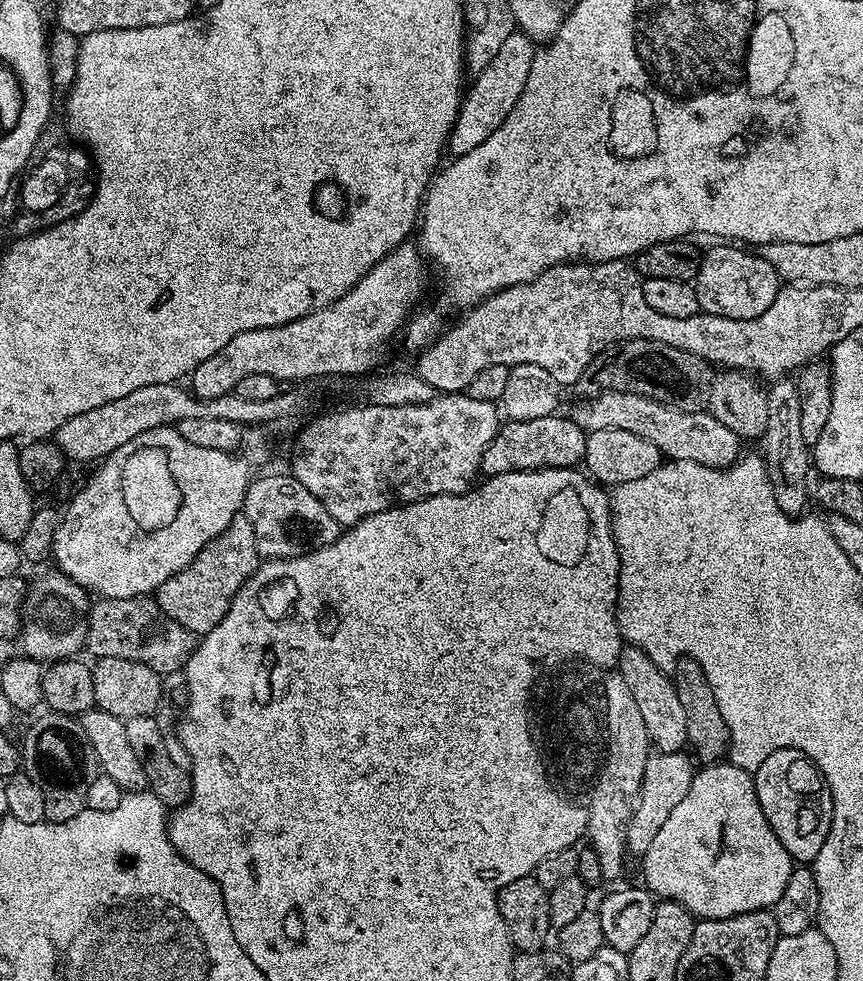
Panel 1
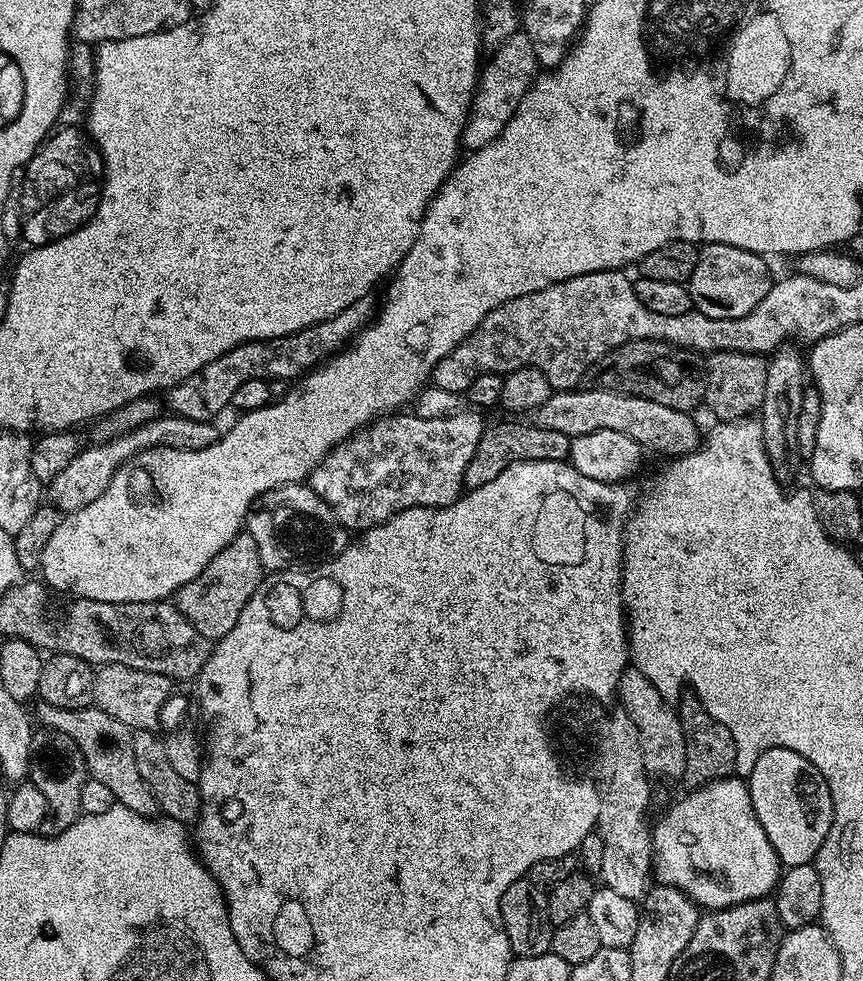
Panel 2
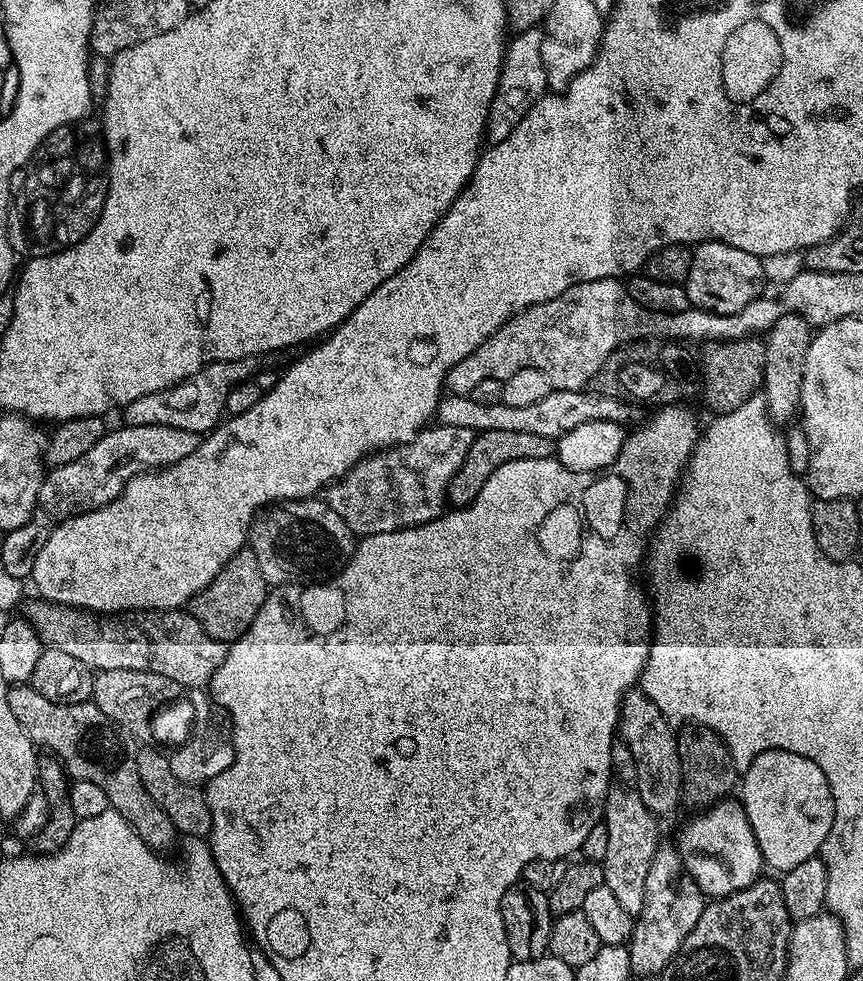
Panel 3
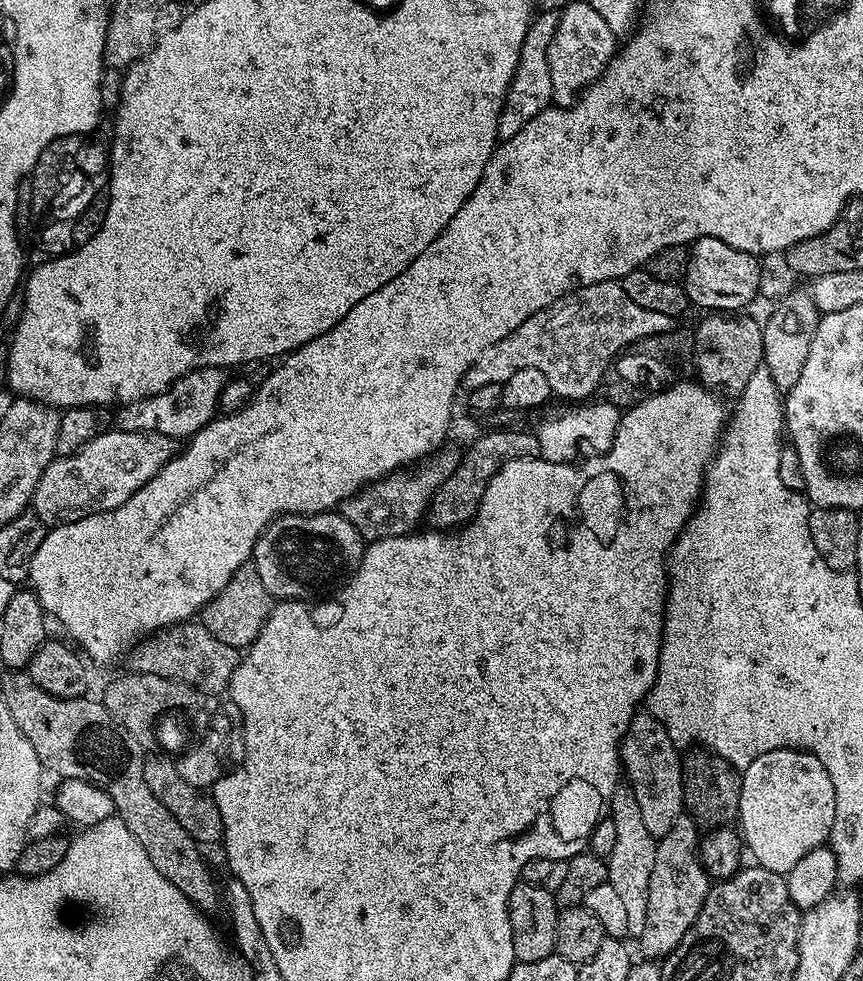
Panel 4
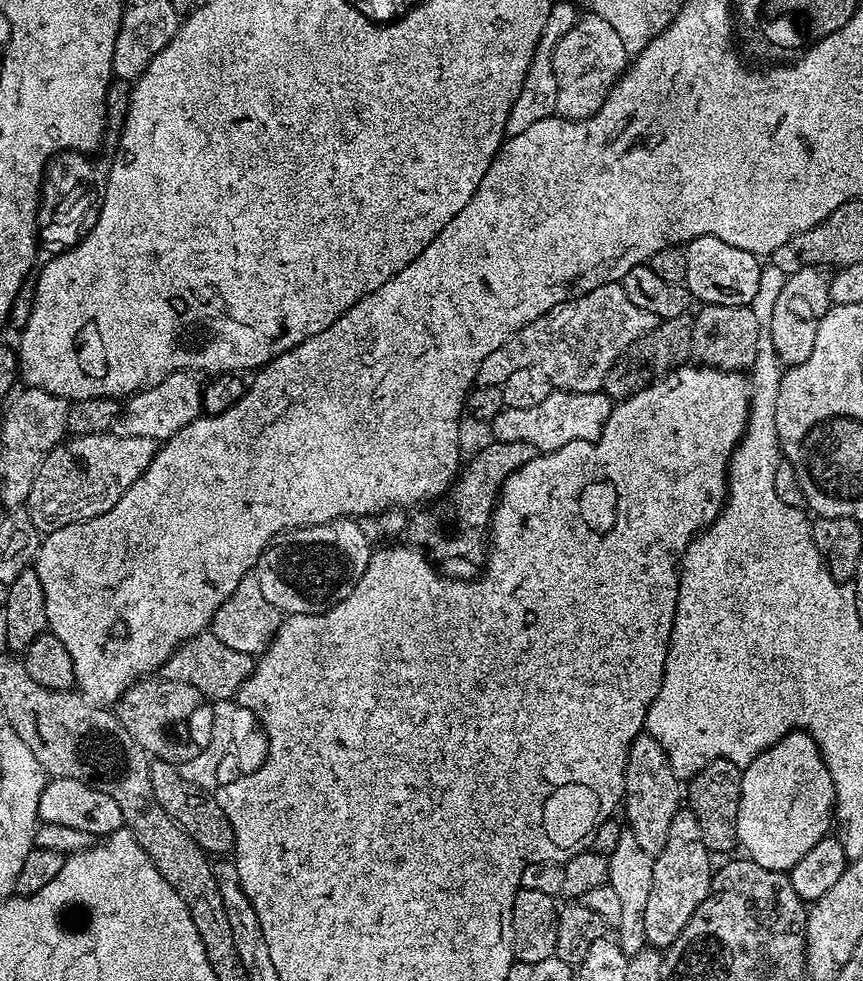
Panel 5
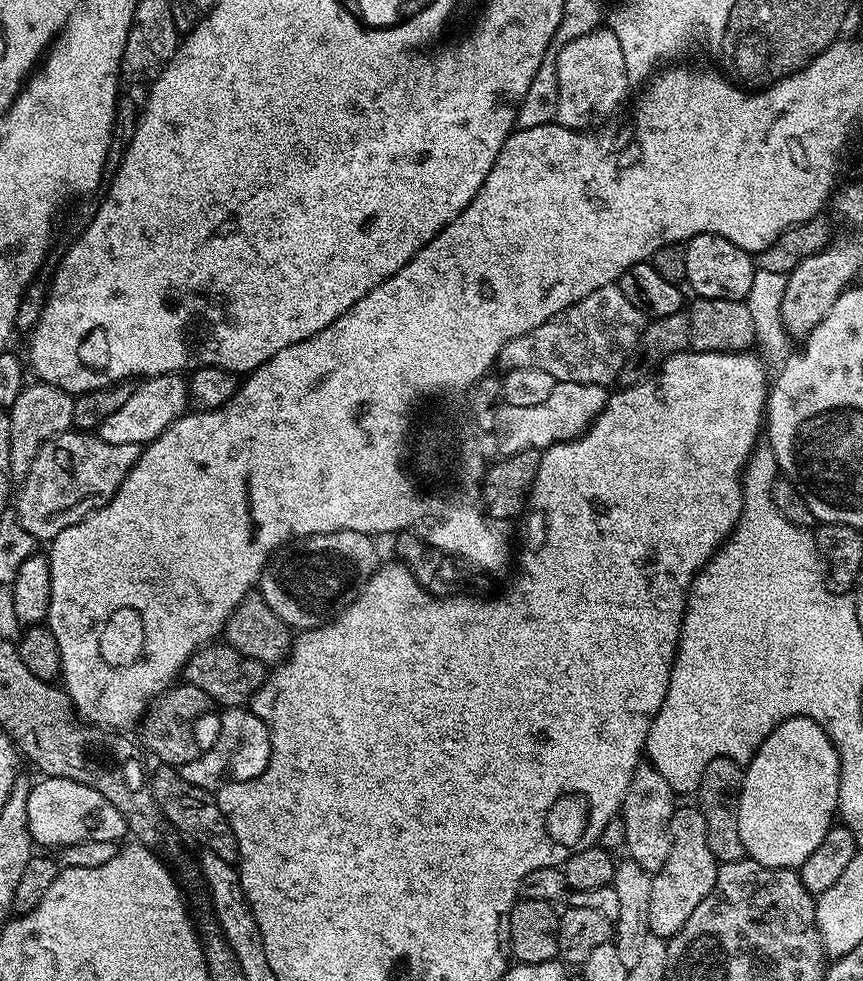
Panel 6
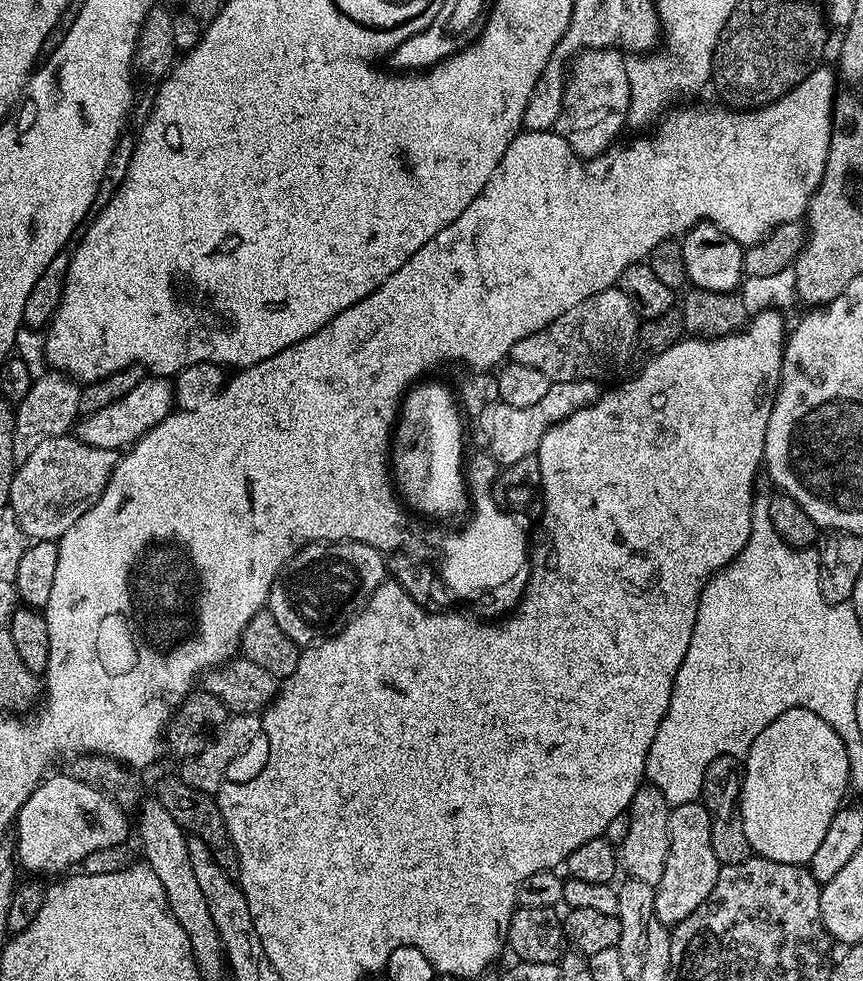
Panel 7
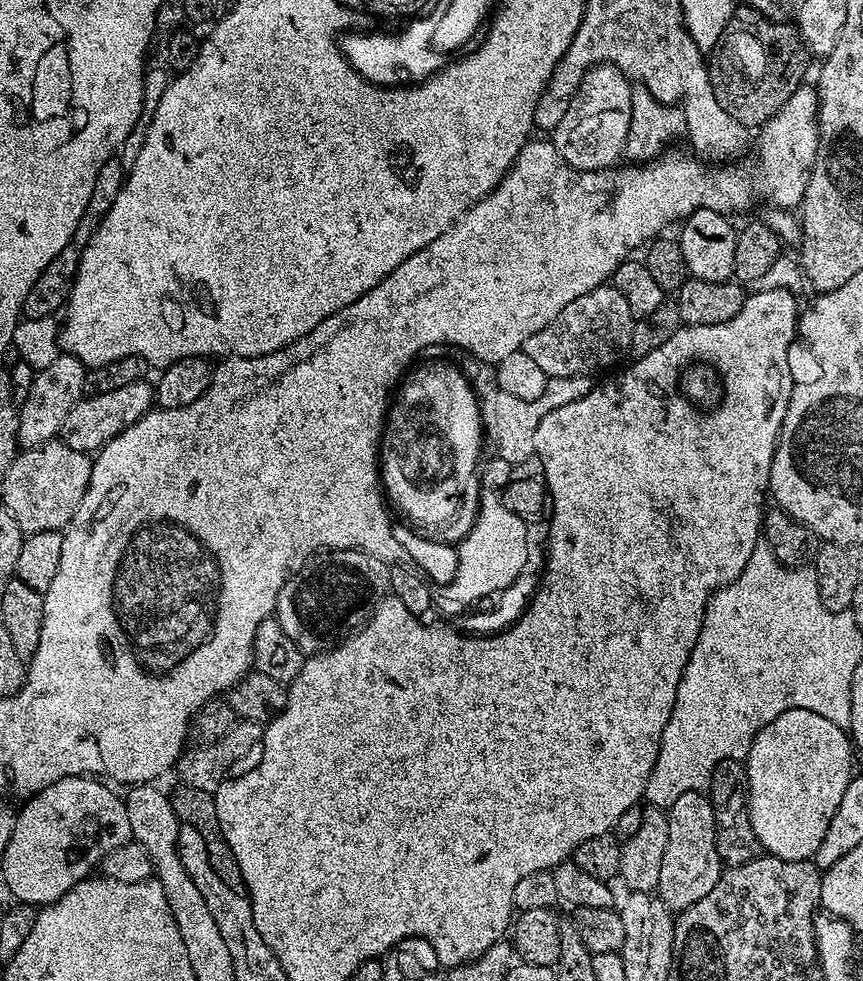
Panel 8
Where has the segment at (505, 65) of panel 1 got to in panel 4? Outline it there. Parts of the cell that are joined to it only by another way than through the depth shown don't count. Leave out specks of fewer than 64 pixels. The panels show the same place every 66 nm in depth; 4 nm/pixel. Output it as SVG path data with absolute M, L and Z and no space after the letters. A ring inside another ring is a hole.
M544 10L533 19L528 28L526 42L522 42L522 50L518 58L518 70L512 79L512 85L508 87L508 93L504 99L504 109L500 112L498 122L498 137L501 141L514 138L530 118L542 114L552 104L552 87L550 86L550 66L548 65L548 47L550 38L554 38L554 30L560 21L560 12L556 10Z

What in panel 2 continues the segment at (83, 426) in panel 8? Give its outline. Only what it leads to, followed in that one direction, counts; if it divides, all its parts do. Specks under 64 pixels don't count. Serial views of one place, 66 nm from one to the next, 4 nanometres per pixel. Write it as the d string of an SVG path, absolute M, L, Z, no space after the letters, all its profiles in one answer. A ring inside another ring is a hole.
M365 298L354 302L346 310L342 310L342 314L338 314L329 320L323 320L321 324L316 324L313 328L307 328L301 332L296 332L292 336L284 336L282 338L274 338L273 340L255 340L254 342L246 342L242 346L238 346L234 350L230 350L226 354L222 354L218 358L214 358L214 362L210 362L206 366L202 366L202 370L198 370L194 374L190 374L190 378L186 378L180 384L174 385L167 389L168 404L173 413L182 418L190 418L191 420L210 420L215 421L216 415L225 407L231 405L234 398L234 390L238 390L238 386L242 386L242 382L250 382L250 378L255 376L259 380L269 382L277 382L276 380L295 381L304 375L305 372L311 372L313 368L325 363L333 354L341 351L355 337L356 333L369 323L370 317L374 312L374 304L372 308L371 299Z

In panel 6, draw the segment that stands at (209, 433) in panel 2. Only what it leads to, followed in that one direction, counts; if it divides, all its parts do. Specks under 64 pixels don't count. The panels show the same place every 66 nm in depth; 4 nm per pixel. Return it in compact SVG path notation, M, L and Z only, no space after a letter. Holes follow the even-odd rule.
M69 430L46 440L30 470L19 481L14 496L16 516L38 542L52 541L66 526L74 526L114 498L141 451L139 444L114 446L114 442L106 442L98 434L84 430Z

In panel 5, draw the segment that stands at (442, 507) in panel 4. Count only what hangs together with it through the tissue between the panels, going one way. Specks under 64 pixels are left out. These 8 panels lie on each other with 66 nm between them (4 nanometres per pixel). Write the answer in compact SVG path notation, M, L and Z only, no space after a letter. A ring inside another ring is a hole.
M493 442L475 453L461 467L446 496L446 501L452 507L452 528L458 532L458 536L444 538L440 544L434 544L440 532L439 514L416 510L411 513L413 516L407 517L403 531L405 543L428 552L429 560L438 566L443 575L455 580L475 580L487 563L486 533L490 528L492 509L495 508L500 487L510 473L518 471L537 454L536 448L528 442Z

